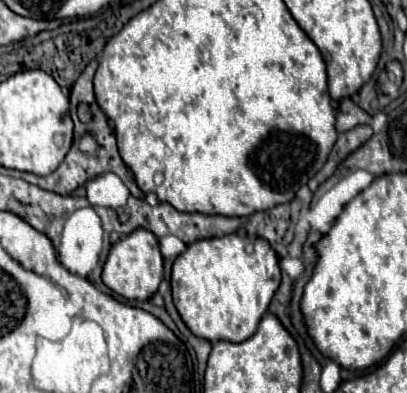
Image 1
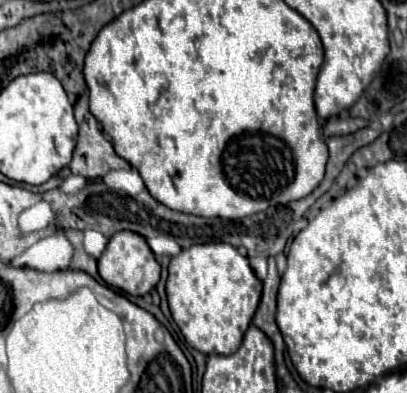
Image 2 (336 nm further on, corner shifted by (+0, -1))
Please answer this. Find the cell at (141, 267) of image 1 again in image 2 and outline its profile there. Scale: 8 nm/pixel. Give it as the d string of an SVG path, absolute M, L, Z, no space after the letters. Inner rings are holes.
M128 230L118 232L110 238L102 258L98 260L98 272L100 272L100 278L108 286L118 288L130 296L142 296L142 294L150 292L160 280L160 264L156 262L150 246L146 244L146 240L140 234L134 234Z

